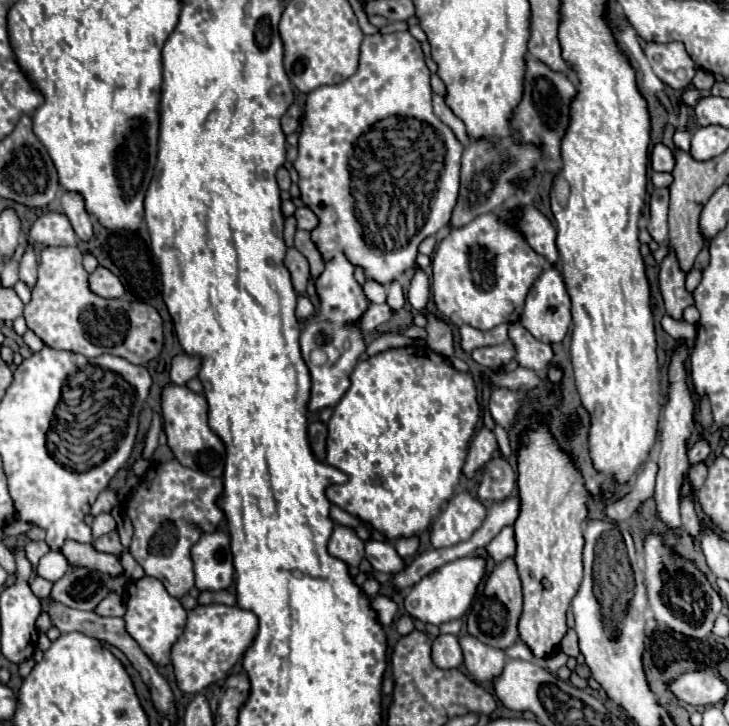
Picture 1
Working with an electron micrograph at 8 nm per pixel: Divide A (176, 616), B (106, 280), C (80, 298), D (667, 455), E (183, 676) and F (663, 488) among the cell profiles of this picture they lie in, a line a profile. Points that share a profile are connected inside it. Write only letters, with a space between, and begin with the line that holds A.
A
B
C
D F
E

